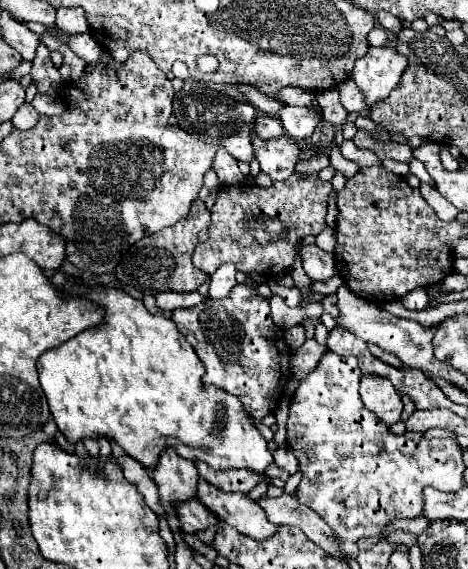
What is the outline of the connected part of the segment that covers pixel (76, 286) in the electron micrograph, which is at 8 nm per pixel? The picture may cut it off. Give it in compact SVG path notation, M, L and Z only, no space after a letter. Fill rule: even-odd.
M67 276L63 298L83 298L99 304L105 310L105 318L99 326L83 330L59 348L43 352L37 360L37 372L41 376L39 380L49 402L49 410L55 424L69 442L75 444L77 440L95 438L101 434L121 444L129 456L147 468L157 464L163 446L173 446L183 458L203 460L215 470L267 470L267 466L273 462L273 454L267 450L267 442L257 432L255 424L247 418L235 396L215 386L203 386L203 364L171 318L149 314L141 300L131 298L119 288L109 288L103 284L91 288L73 276Z

